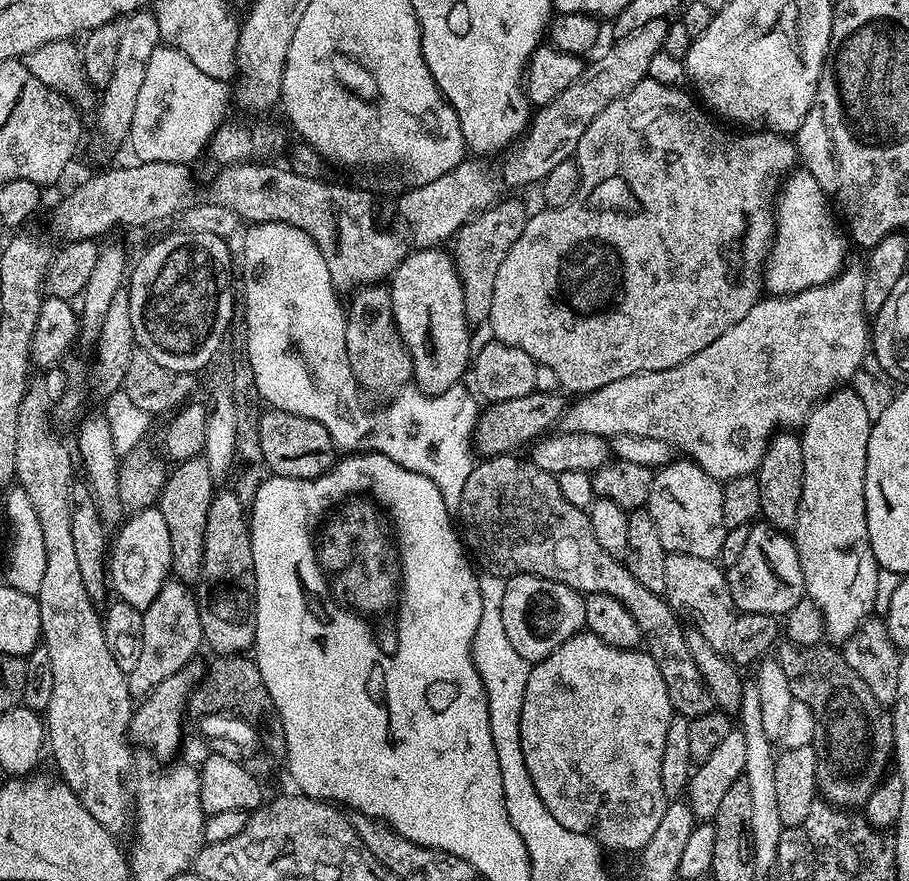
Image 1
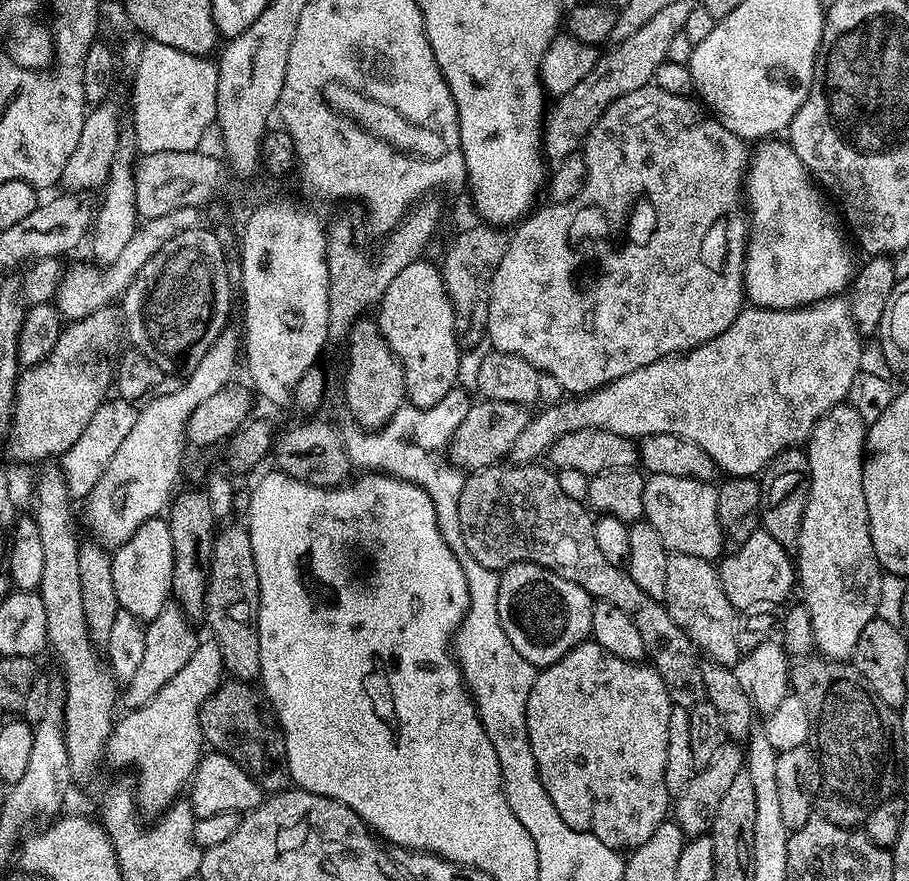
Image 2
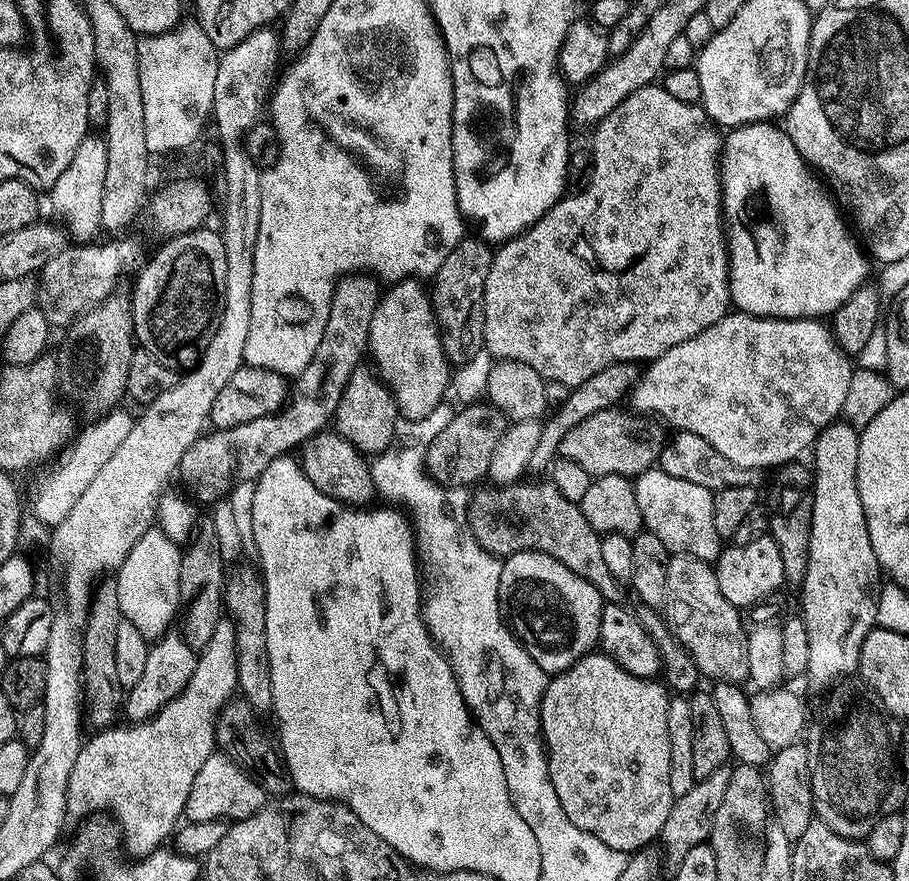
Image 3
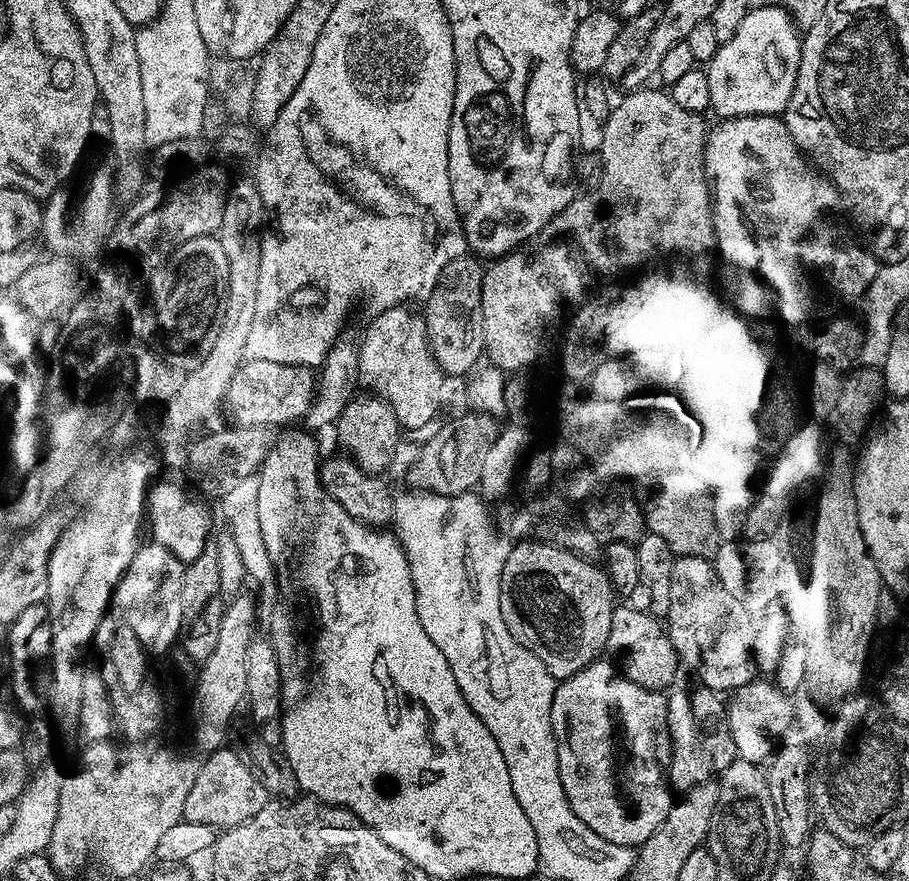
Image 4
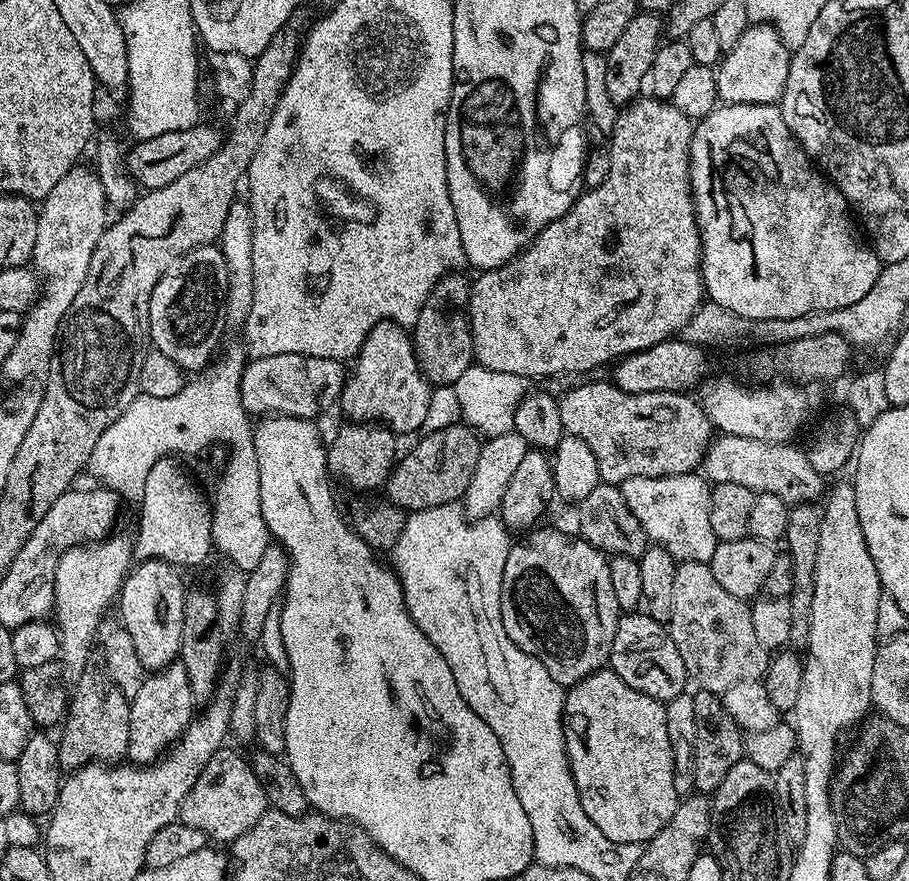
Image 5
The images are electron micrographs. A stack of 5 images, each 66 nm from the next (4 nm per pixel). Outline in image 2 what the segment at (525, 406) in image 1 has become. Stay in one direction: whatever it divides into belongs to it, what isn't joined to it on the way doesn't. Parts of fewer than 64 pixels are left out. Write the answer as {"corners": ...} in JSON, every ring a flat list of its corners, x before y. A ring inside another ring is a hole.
{"corners":[[487,398,477,401,477,404,476,401,469,403,466,418,462,420,462,426,458,426,447,450,452,463,469,473,480,472,483,468,501,463,511,453,515,439,518,434,522,434,522,430,526,430,530,419,529,409,523,404]]}

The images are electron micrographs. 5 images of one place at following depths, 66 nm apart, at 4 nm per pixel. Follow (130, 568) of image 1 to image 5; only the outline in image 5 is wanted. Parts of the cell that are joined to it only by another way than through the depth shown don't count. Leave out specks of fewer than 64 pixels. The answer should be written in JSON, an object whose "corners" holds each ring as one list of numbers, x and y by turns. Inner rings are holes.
{"corners":[[161,559,141,560,129,571,120,587,119,623,130,634,134,651,149,673,159,672,168,664,177,663,182,642,182,606,186,584,180,581,175,564]]}

